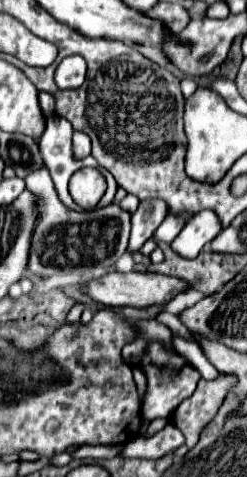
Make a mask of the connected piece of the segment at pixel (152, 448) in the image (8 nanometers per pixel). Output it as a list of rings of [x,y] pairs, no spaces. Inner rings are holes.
[[[167,424],[161,432],[157,432],[153,438],[143,438],[137,436],[135,440],[127,442],[125,448],[119,452],[121,458],[149,458],[157,460],[173,450],[177,450],[185,442],[181,430],[173,424]]]

